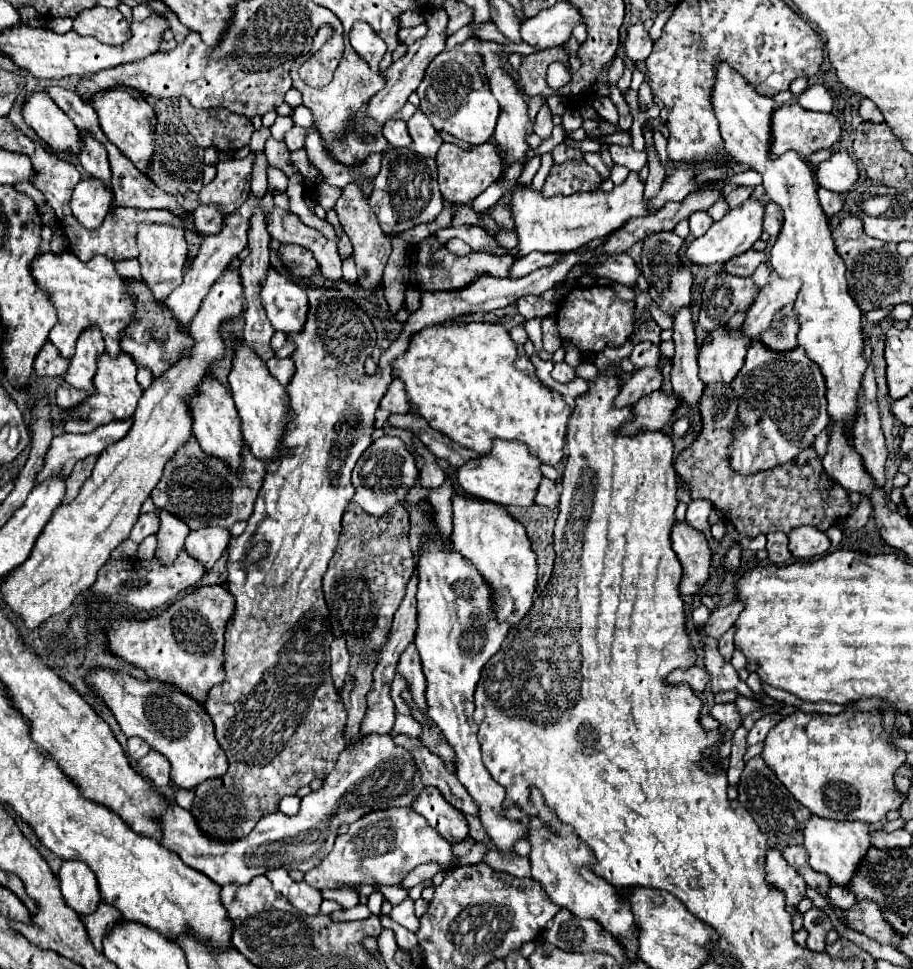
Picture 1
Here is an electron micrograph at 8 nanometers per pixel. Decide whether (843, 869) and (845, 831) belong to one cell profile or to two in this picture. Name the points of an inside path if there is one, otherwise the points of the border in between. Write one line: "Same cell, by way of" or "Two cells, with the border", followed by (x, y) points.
Same cell, by way of (838, 863)

